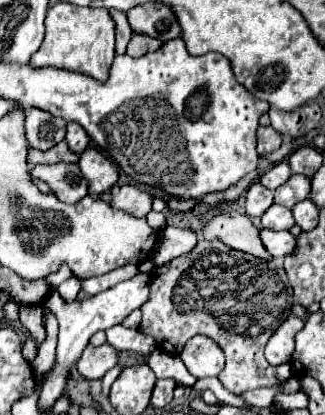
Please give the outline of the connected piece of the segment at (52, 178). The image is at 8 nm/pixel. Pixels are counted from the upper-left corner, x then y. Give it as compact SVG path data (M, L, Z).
M77 163L37 165L31 169L31 177L45 181L57 199L65 203L75 203L87 195L87 181L83 179Z

